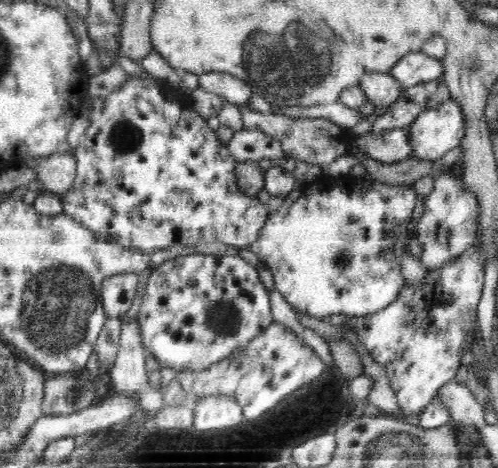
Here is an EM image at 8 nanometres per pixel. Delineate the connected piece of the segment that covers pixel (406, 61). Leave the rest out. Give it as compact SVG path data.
M411 51L402 56L390 69L391 75L401 83L401 88L414 87L441 79L444 66L441 59L431 57L423 51Z

